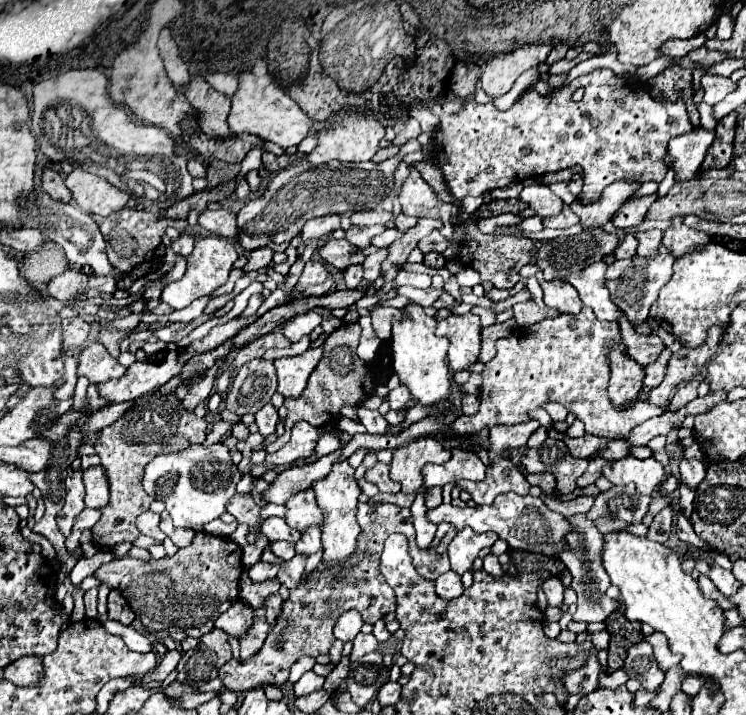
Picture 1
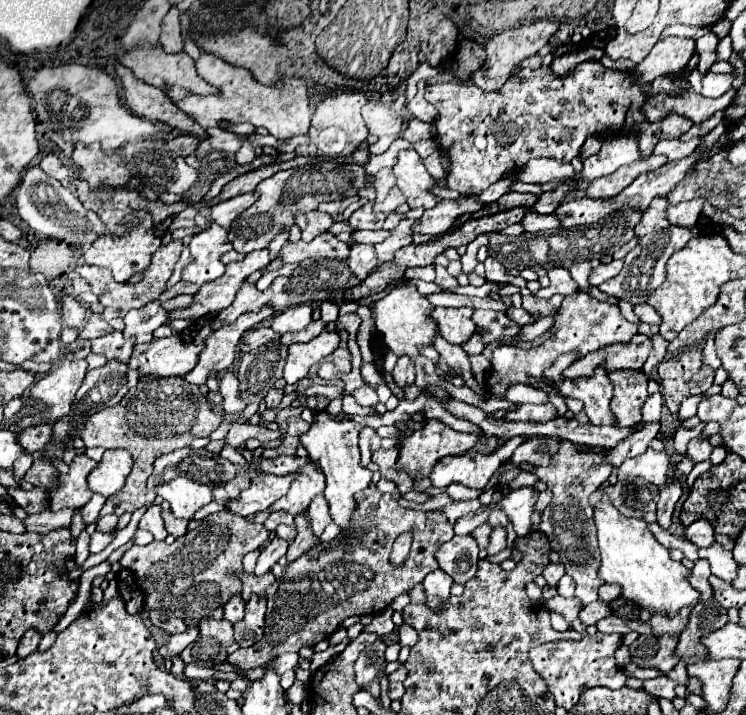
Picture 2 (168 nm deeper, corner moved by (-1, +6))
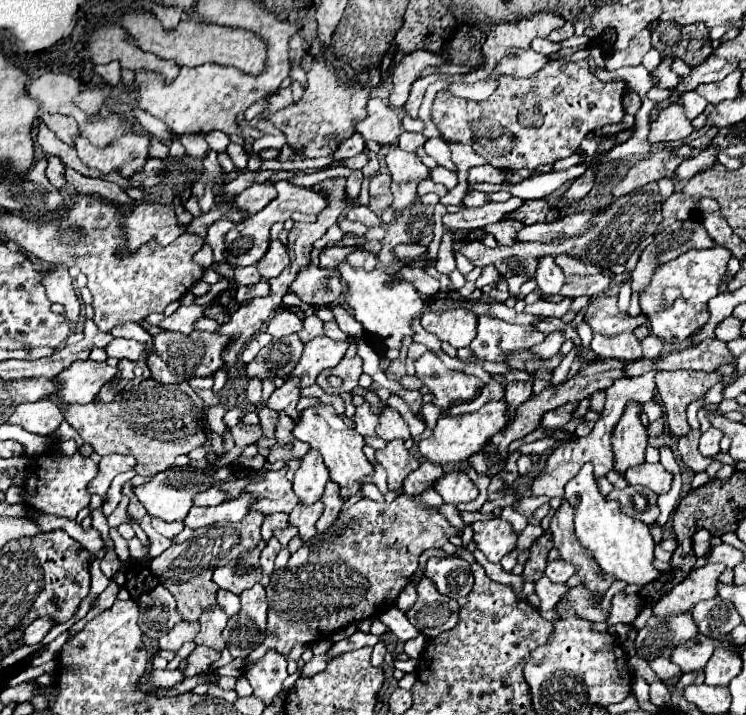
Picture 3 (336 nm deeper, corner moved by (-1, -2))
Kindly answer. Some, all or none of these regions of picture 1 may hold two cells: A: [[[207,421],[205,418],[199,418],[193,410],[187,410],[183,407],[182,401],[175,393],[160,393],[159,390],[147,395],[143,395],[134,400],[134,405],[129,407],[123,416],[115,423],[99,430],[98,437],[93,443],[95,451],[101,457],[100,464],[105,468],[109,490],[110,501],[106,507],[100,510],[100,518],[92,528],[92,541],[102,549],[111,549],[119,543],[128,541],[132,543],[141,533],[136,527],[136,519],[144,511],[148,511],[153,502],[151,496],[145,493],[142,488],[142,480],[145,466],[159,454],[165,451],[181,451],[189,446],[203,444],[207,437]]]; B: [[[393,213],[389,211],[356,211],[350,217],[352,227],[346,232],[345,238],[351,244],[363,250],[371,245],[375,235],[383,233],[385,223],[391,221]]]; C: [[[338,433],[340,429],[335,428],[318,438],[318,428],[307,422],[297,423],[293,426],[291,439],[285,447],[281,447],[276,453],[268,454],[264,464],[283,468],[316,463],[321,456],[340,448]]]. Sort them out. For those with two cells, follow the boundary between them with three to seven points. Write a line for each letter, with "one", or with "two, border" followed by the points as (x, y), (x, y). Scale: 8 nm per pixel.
A: one
B: two, border (352, 225), (380, 223), (384, 226)
C: two, border (318, 438), (313, 453), (308, 457), (299, 458), (294, 465)

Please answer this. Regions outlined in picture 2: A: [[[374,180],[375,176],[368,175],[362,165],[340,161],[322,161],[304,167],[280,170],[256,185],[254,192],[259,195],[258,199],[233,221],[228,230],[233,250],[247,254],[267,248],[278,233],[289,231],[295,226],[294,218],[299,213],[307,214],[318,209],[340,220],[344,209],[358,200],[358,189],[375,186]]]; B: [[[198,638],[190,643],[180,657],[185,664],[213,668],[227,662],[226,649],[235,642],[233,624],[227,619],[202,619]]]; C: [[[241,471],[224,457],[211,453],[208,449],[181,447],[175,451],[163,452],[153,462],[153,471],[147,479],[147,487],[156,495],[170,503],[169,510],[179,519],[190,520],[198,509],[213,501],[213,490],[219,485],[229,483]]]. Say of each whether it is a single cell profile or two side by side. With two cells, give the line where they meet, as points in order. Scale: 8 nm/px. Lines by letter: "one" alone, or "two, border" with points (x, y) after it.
A: two, border (356, 196), (324, 201), (317, 208)
B: one
C: one

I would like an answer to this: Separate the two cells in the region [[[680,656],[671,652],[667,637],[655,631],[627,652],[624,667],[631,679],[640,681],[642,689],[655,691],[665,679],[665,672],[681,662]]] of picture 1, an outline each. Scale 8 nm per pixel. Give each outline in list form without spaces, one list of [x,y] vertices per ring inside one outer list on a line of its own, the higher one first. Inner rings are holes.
[[[655,631],[648,637],[645,637],[644,640],[646,644],[652,646],[652,652],[663,672],[668,671],[668,669],[674,665],[680,664],[682,657],[671,652],[667,637],[665,637],[663,633]]]
[[[646,641],[633,645],[627,652],[624,667],[631,679],[640,681],[642,689],[655,691],[660,688],[665,679],[665,672],[659,667],[652,652],[652,646]]]

